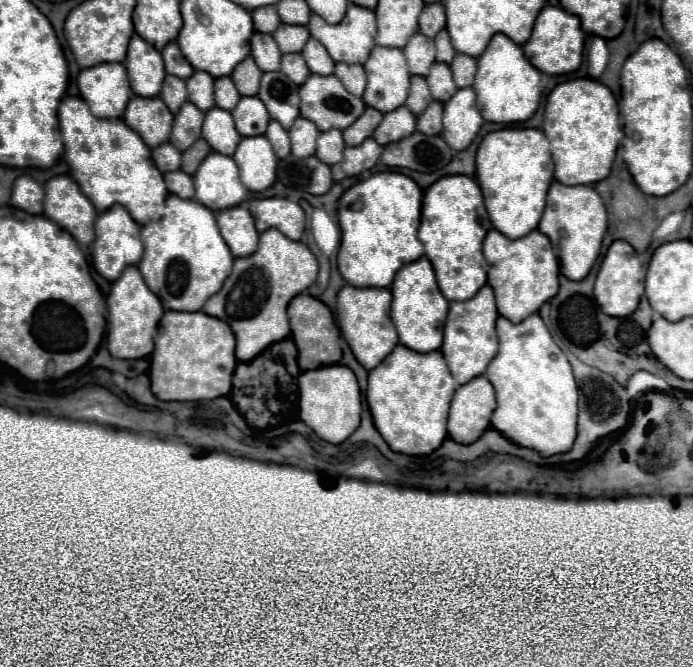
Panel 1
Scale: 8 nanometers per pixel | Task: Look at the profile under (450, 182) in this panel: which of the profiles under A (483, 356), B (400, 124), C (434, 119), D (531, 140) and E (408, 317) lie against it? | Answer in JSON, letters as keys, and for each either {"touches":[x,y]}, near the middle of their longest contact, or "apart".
{"A":{"touches":[470,297]},"B":"apart","C":"apart","D":{"touches":[483,201]},"E":{"touches":[435,278]}}

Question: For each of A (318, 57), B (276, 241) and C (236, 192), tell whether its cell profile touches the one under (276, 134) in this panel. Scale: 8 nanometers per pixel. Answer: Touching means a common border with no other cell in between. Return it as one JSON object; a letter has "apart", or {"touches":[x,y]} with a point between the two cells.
{"A":"apart","B":"apart","C":"apart"}

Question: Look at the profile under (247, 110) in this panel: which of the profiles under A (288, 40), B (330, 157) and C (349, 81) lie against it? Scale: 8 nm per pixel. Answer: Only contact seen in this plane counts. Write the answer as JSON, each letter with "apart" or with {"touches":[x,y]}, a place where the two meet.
{"A":"apart","B":"apart","C":"apart"}

